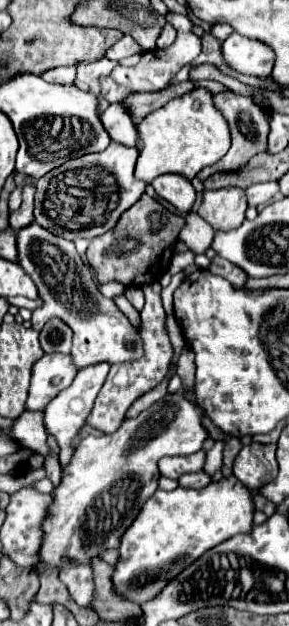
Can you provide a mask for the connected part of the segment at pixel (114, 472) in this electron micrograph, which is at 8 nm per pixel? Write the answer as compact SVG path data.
M180 389L176 393L166 395L156 401L152 407L142 411L138 417L128 417L122 421L120 429L110 435L88 435L76 447L76 453L68 467L62 473L62 481L54 491L54 501L50 505L50 519L44 519L44 541L40 547L40 563L42 565L60 565L60 557L68 555L76 561L90 563L100 549L116 549L122 533L134 521L144 501L156 491L158 461L166 455L192 455L202 449L204 441L210 437L208 429L202 425L204 411L196 401L190 401L186 393Z

